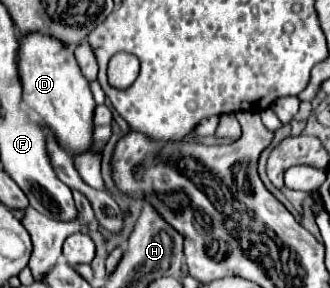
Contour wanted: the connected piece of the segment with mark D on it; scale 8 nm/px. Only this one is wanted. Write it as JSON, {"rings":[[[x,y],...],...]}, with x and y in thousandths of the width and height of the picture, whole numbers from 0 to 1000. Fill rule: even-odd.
{"rings":[[[115,111],[67,118],[61,167],[55,167],[55,264],[67,292],[73,361],[121,396],[127,424],[152,438],[176,493],[218,542],[236,542],[255,521],[267,521],[285,493],[279,403],[285,403],[291,354],[279,340],[267,278],[242,250],[218,160],[206,160],[182,132],[115,118]]]}

